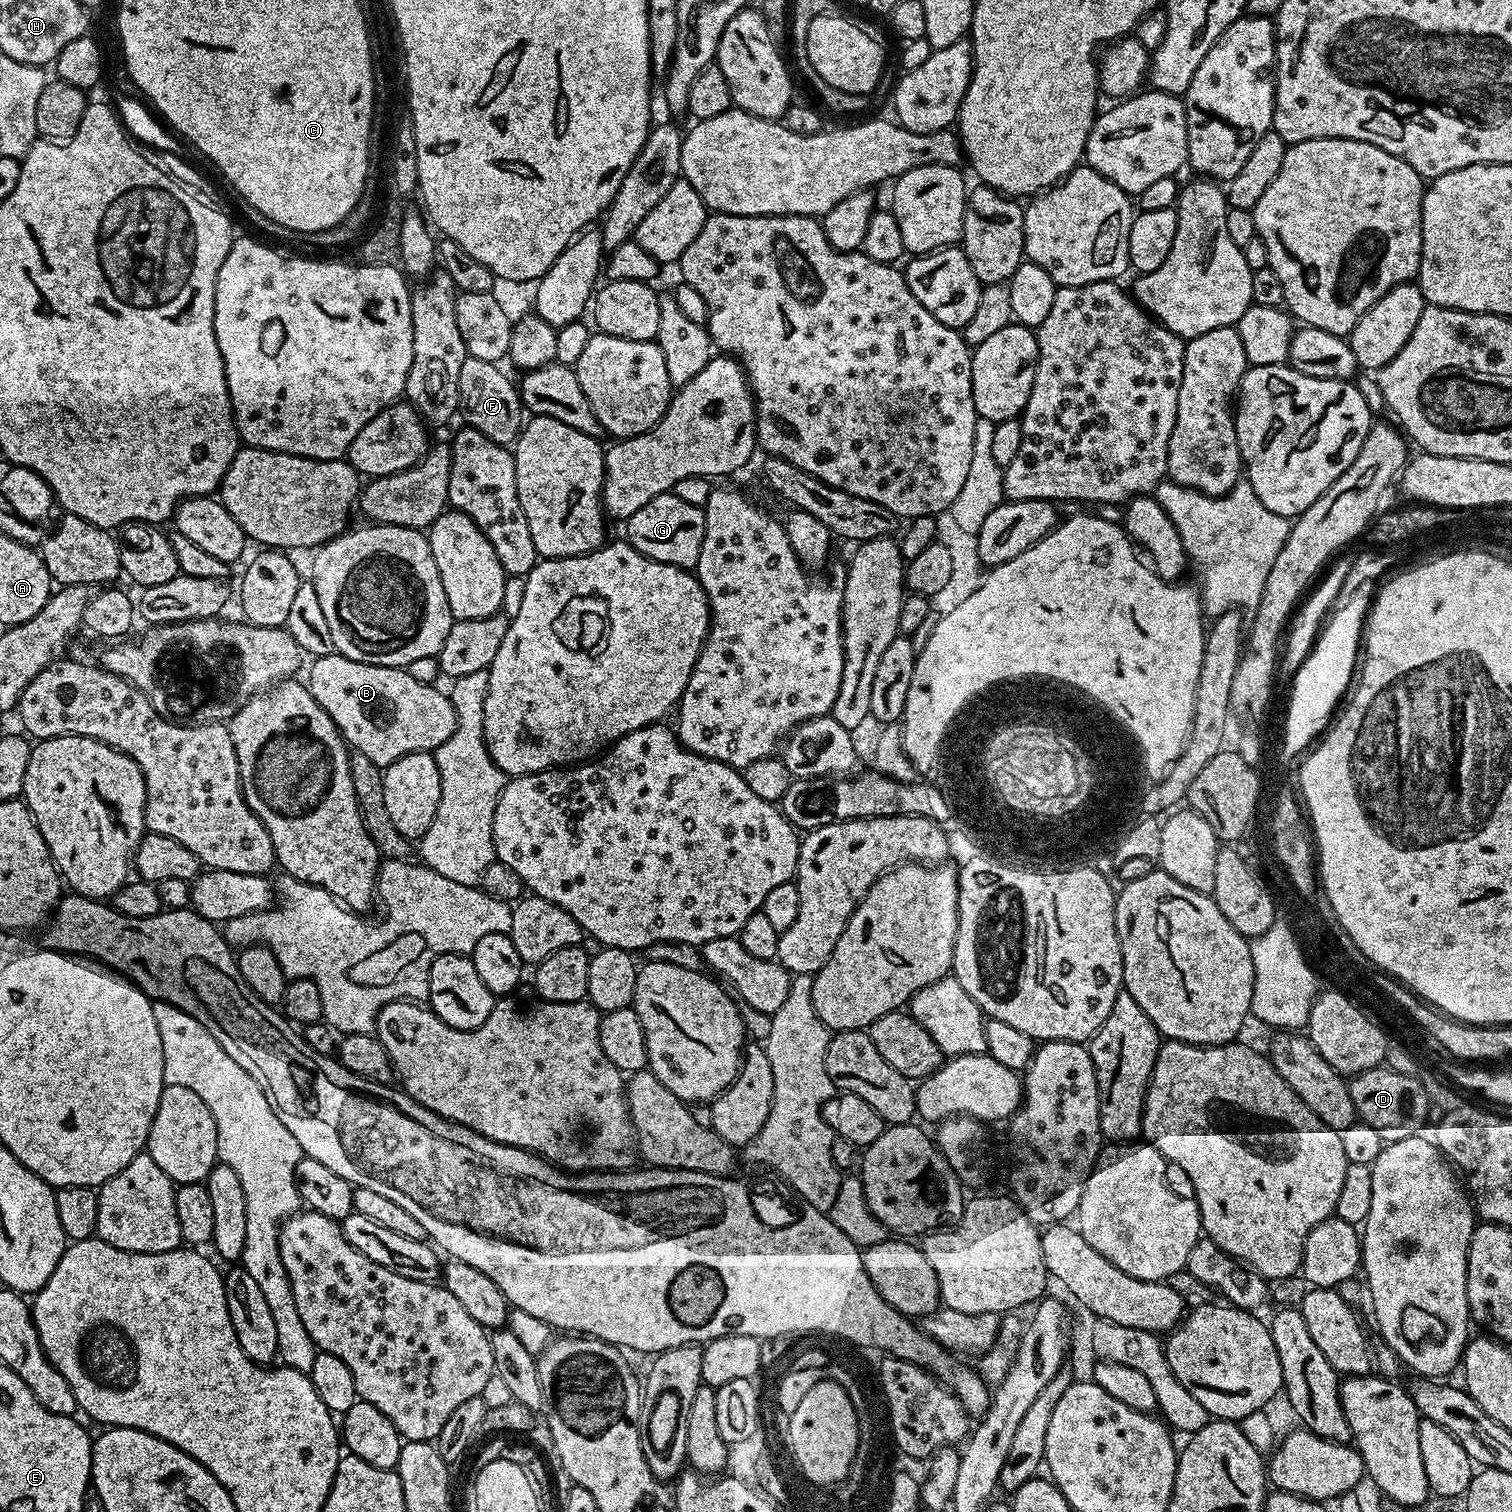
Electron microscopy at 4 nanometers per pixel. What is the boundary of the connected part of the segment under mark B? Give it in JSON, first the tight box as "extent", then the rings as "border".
{"extent":[306,654,456,766],"border":[[[339,654],[330,656],[318,656],[311,661],[312,669],[308,672],[308,680],[306,679],[306,687],[311,696],[318,702],[318,706],[322,706],[322,710],[326,710],[326,714],[330,714],[330,718],[336,723],[336,729],[339,730],[341,736],[344,737],[349,749],[362,751],[371,762],[379,766],[387,766],[398,762],[398,758],[402,758],[406,754],[414,754],[415,752],[435,753],[438,746],[442,746],[442,742],[446,742],[446,738],[450,738],[450,734],[454,734],[454,726],[456,725],[456,715],[454,714],[454,706],[452,705],[452,697],[447,691],[439,692],[436,684],[427,684],[426,682],[418,682],[414,678],[410,678],[407,670],[402,668],[387,668],[386,666],[374,666],[373,664],[363,664],[362,662],[354,662],[350,658]]]}

